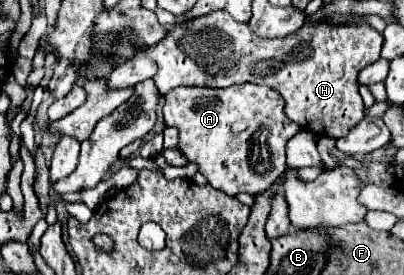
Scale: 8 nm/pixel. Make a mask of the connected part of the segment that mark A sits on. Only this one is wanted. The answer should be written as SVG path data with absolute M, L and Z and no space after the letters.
M234 84L228 88L176 88L166 94L164 104L164 122L166 126L174 126L180 134L178 148L184 152L184 156L190 162L196 162L200 166L200 172L208 178L210 186L216 190L222 190L230 196L236 196L236 192L248 192L256 194L268 188L280 174L286 172L286 142L300 130L296 122L292 122L288 116L284 116L284 98L268 86L258 84Z

